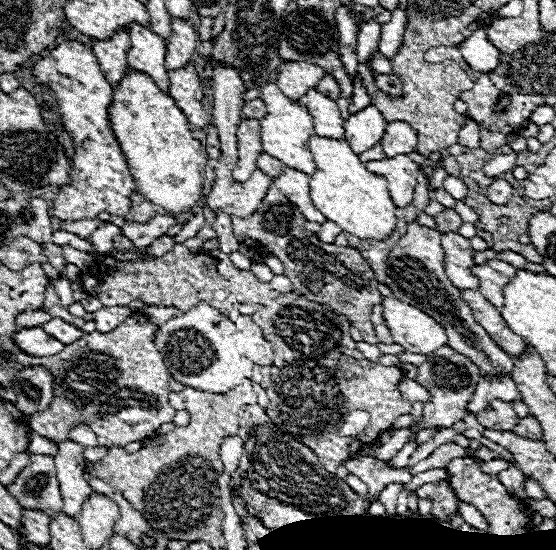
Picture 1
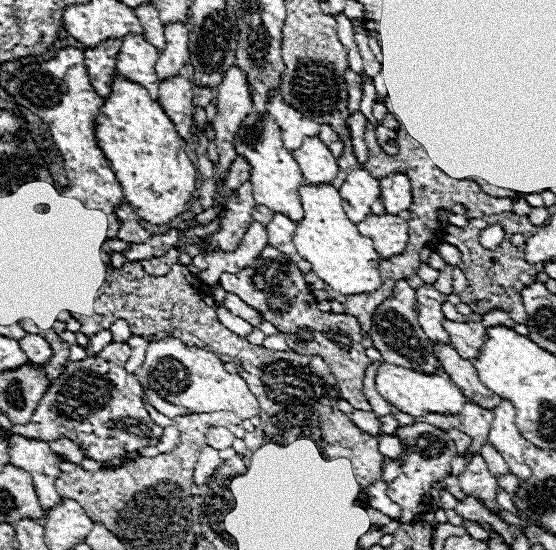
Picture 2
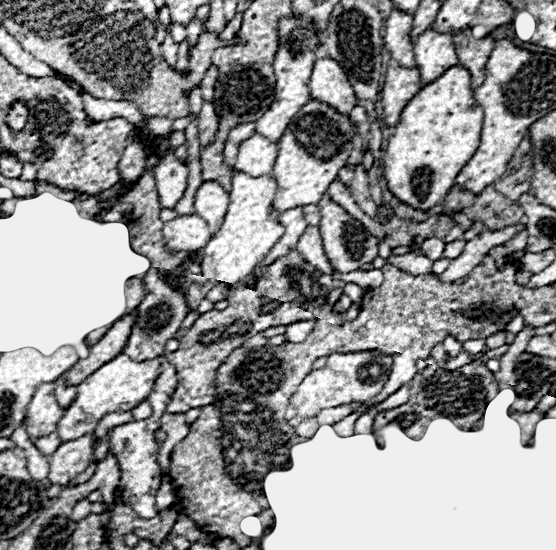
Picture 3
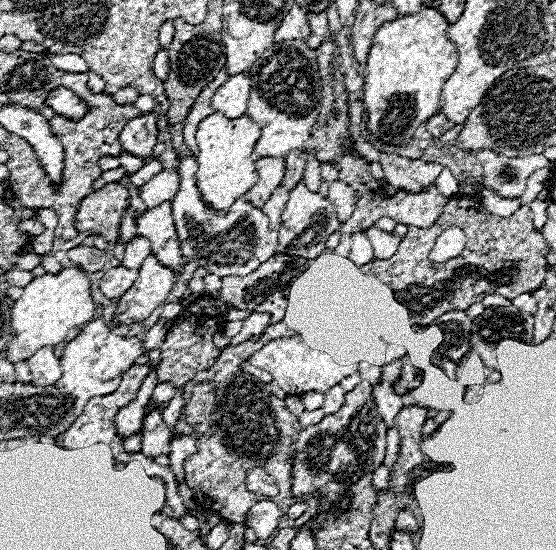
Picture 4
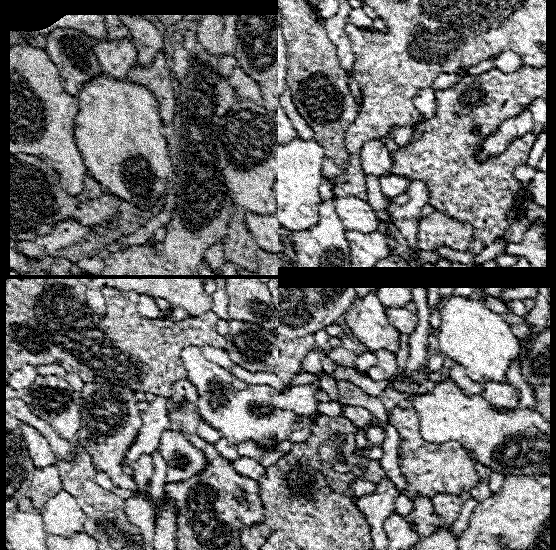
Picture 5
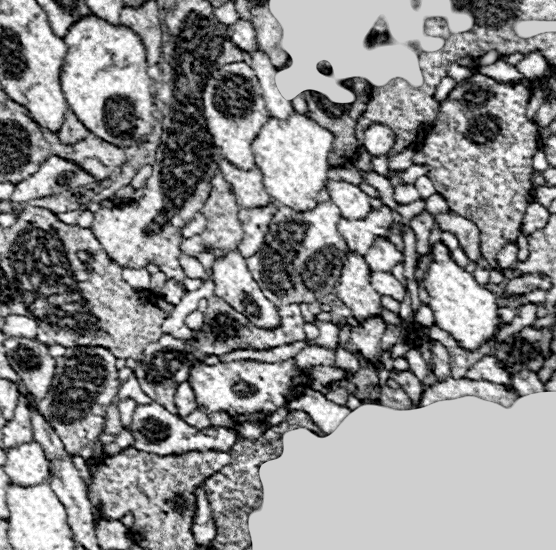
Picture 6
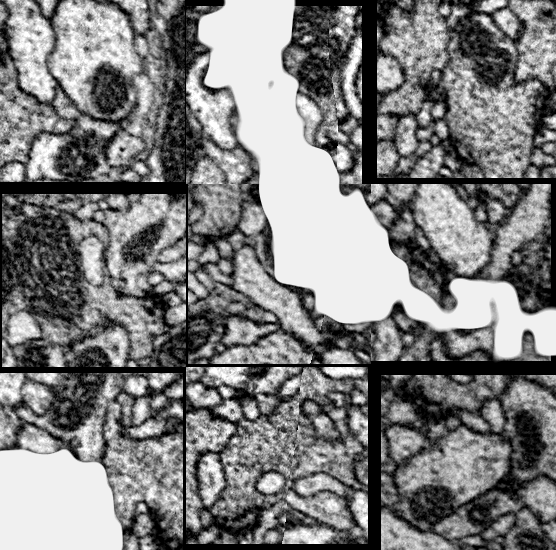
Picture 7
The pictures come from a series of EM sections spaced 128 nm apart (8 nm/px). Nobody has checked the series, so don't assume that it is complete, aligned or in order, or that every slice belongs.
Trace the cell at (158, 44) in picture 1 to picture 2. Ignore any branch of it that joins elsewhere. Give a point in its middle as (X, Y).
(137, 60)

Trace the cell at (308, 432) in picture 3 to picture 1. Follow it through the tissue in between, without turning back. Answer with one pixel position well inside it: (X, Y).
(189, 510)

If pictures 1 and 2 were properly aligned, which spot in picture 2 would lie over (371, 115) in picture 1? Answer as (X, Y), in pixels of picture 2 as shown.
(371, 177)

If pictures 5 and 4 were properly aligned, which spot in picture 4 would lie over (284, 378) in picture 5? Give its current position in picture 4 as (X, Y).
(256, 318)

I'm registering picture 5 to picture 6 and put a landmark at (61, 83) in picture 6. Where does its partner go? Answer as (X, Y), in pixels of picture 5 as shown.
(70, 131)

